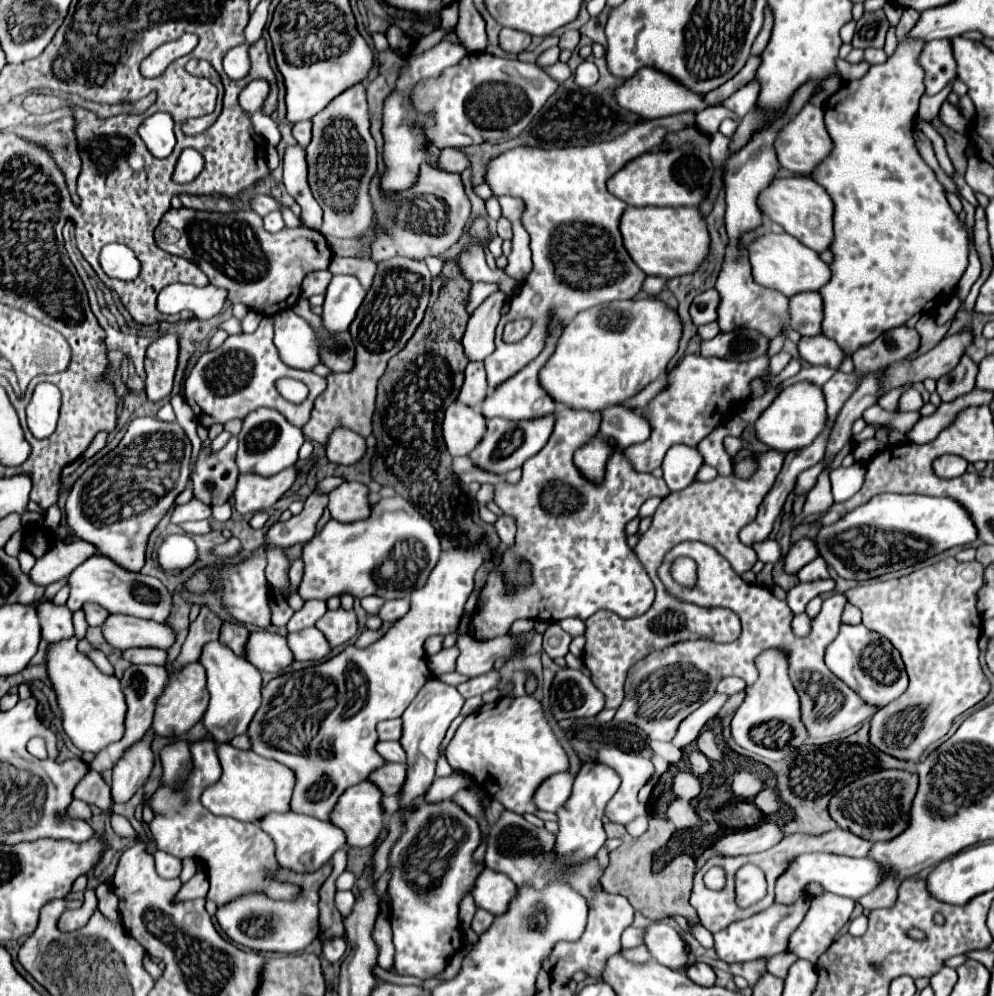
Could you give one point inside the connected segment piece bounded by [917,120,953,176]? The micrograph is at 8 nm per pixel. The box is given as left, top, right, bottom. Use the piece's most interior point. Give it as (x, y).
(938, 143)

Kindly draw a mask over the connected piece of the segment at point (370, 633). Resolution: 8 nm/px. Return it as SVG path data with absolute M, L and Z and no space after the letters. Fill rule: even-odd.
M383 622L383 626L381 626L379 630L369 630L369 628L367 628L367 630L365 630L365 632L359 636L359 640L357 640L355 644L365 648L365 646L369 646L369 644L377 642L377 640L379 640L379 638L381 638L381 636L383 636L383 634L385 634L389 628L391 628L391 624L393 624L393 622Z

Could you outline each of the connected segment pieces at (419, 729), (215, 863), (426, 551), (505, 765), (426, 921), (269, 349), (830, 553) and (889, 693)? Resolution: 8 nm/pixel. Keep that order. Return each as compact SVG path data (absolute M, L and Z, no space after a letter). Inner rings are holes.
M431 678L409 704L403 714L403 736L401 746L407 754L407 778L403 788L399 790L399 810L407 810L413 806L413 800L423 796L433 780L435 780L435 764L439 758L439 744L445 738L449 724L459 716L463 706L463 696L457 692L455 686L441 682L439 678Z
M207 740L195 742L191 744L191 754L193 754L193 770L187 788L179 794L175 794L169 788L159 788L151 798L151 806L157 812L157 816L149 824L149 828L153 832L159 850L173 854L177 858L201 860L205 864L205 872L211 882L207 898L211 898L217 906L223 906L225 902L231 902L231 898L237 898L239 894L251 890L265 890L267 894L271 894L271 898L279 900L295 898L299 894L297 886L269 880L267 870L277 870L279 864L275 860L275 846L271 838L263 830L259 830L259 826L239 822L235 818L213 816L207 808L201 806L199 794L205 790L207 784L211 786L211 782L217 782L221 774L221 766L215 754L215 742ZM183 824L191 824L189 830L187 826L183 830Z
M381 498L377 504L371 506L369 518L349 524L331 518L321 528L321 532L317 532L315 538L311 538L303 546L303 580L299 584L299 594L303 600L327 600L341 594L351 594L353 598L375 594L383 600L407 598L411 590L417 590L427 582L429 572L439 560L439 550L441 546L435 528L409 502L405 502L403 498Z
M503 696L467 716L447 746L447 762L455 772L471 776L491 800L517 814L535 812L531 790L551 774L565 772L569 762L551 732L541 702L533 696Z
M449 800L421 804L411 812L405 832L391 848L393 878L389 892L393 898L393 944L395 970L413 974L421 980L441 972L449 958L463 946L459 928L459 902L473 888L483 866L473 864L471 854L479 846L481 834L475 818L465 814Z
M265 316L259 324L259 328L253 334L233 334L229 336L221 348L215 352L203 354L193 370L189 372L189 378L185 382L185 400L187 404L199 404L199 408L213 418L217 424L227 424L233 418L243 420L249 412L257 408L273 408L281 412L287 422L301 428L307 418L311 416L311 406L319 392L327 388L325 378L309 372L309 370L297 370L289 368L281 358L279 350L273 344L273 318ZM279 378L295 378L303 384L307 384L309 394L301 404L293 404L285 400L277 390Z
M877 494L869 502L845 514L835 524L821 526L813 542L819 556L841 578L863 582L913 566L953 546L973 544L975 540L975 524L963 506L951 498L933 498L919 494Z
M841 624L837 638L825 650L827 668L841 678L847 686L859 692L859 696L875 706L885 706L899 698L907 690L907 672L897 648L881 634L865 628L863 624Z

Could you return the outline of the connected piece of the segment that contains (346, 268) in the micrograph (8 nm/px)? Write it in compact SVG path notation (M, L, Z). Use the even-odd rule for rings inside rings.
M335 256L329 270L331 274L341 274L339 266L343 266L343 274L357 276L359 282L363 284L365 290L371 286L371 278L375 276L375 262L373 260L363 260L363 258L339 258Z

